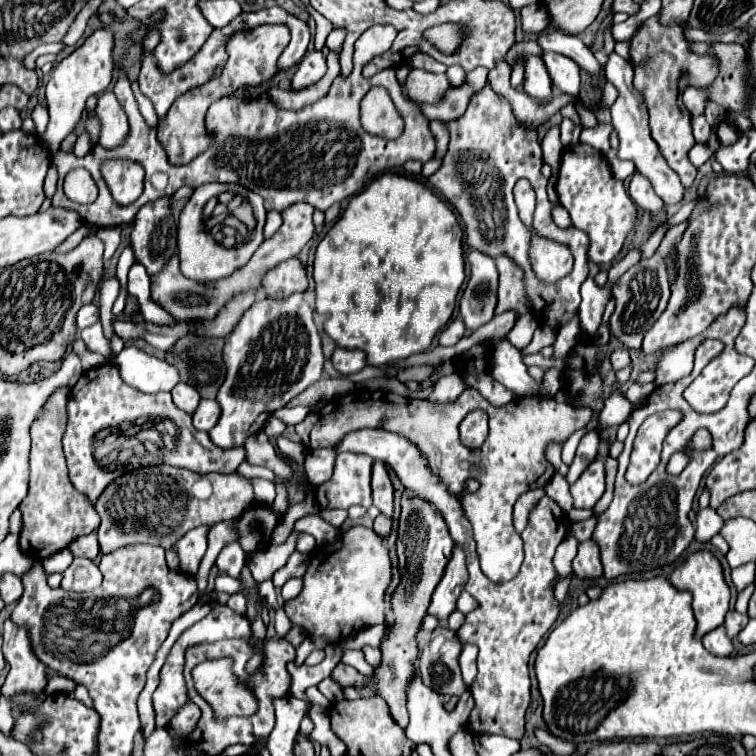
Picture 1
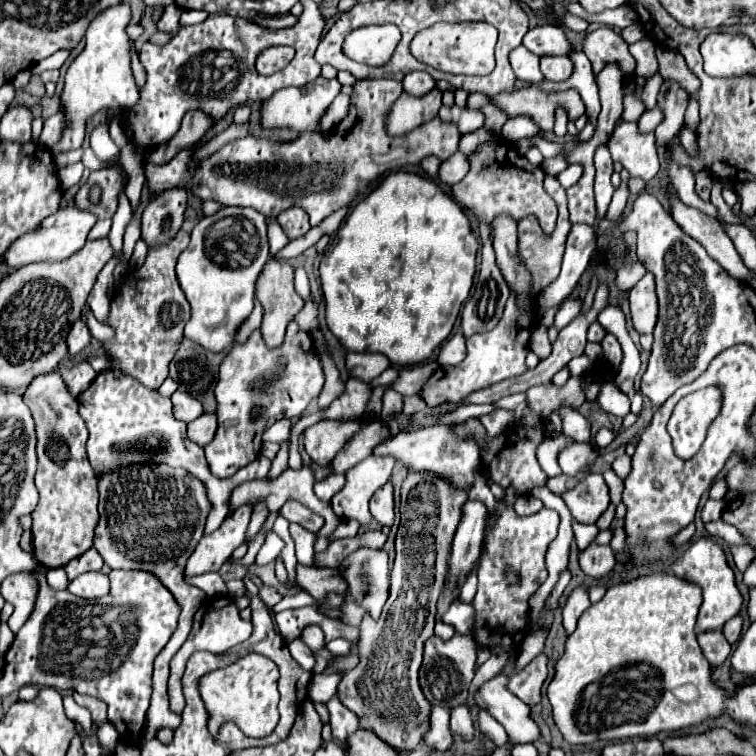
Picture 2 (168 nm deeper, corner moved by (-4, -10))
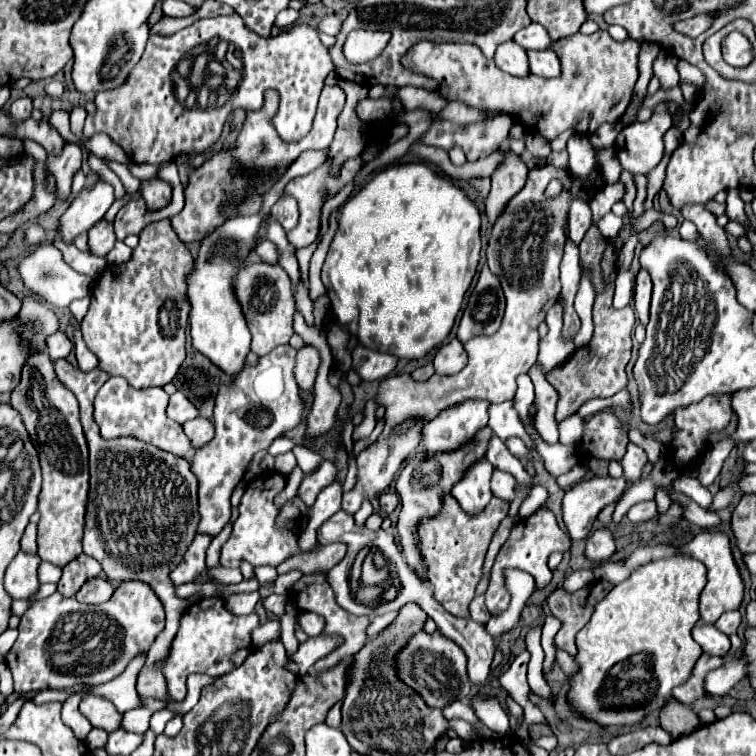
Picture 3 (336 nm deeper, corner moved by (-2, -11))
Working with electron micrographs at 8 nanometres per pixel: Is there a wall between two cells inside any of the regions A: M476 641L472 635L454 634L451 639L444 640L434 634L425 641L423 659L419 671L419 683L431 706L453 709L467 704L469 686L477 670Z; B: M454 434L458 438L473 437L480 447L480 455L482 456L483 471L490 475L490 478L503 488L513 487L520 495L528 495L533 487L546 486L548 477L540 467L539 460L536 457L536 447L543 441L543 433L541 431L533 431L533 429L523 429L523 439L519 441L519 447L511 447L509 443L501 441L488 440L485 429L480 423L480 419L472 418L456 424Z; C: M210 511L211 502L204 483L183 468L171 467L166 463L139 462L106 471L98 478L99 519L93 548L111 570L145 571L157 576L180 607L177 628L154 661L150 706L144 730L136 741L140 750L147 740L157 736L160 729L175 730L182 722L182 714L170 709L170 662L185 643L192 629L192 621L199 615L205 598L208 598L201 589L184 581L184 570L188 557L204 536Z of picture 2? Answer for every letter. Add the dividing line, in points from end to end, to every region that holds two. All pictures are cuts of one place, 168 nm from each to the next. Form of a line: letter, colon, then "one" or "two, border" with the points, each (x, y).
A: one
B: one
C: one

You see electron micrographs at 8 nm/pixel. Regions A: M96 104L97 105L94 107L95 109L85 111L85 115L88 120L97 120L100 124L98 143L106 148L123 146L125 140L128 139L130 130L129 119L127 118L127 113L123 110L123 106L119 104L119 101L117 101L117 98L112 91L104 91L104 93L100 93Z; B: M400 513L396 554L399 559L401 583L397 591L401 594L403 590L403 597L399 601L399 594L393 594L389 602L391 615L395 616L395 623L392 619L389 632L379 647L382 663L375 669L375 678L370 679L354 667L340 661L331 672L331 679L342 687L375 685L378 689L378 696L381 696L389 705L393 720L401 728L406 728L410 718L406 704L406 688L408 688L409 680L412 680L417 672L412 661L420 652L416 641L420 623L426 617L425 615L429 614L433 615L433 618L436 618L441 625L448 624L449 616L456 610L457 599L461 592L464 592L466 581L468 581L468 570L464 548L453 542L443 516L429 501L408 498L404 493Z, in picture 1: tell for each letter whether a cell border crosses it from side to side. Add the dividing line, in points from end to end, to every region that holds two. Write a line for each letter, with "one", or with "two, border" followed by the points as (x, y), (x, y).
A: one
B: two, border (455, 544), (445, 566), (444, 573), (432, 592), (427, 607), (428, 613)

